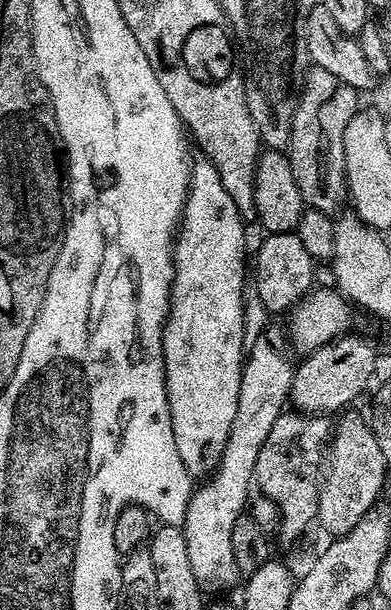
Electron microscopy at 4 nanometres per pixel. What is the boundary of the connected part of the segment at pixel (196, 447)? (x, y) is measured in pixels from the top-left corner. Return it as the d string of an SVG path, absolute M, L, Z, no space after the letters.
M206 161L196 162L191 169L183 217L173 240L175 276L171 282L171 308L163 325L165 385L173 441L177 441L177 453L181 453L181 461L193 477L210 476L218 467L237 417L245 358L243 290L249 287L249 251L247 255L247 231L243 226L244 217L225 191L215 166Z

